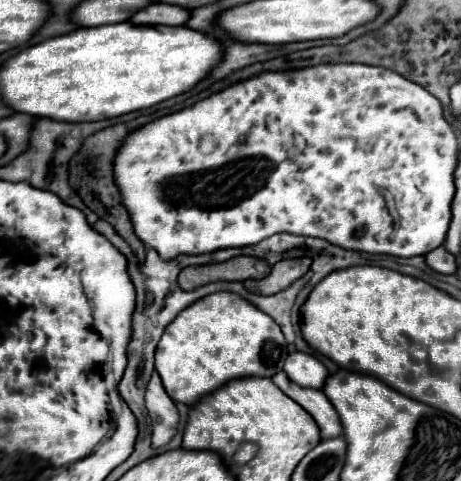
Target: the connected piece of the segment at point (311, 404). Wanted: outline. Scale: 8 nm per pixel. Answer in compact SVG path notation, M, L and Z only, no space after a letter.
M284 371L276 373L272 377L272 381L290 397L294 399L298 405L302 405L318 423L320 427L320 437L322 439L330 439L330 437L338 437L342 435L342 423L338 421L338 413L336 409L330 405L330 401L326 401L326 395L320 389L306 389L300 385L294 385L294 381L290 381L286 377Z

